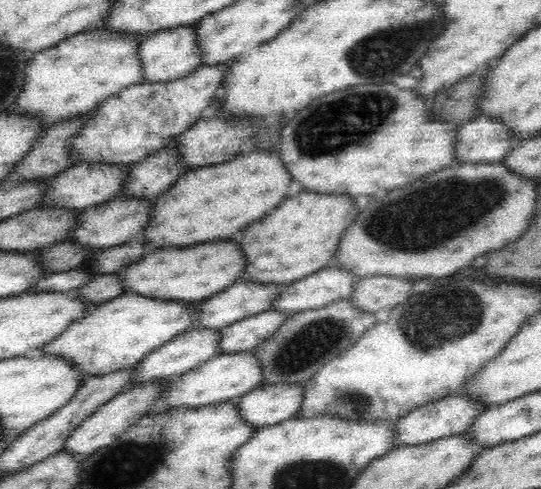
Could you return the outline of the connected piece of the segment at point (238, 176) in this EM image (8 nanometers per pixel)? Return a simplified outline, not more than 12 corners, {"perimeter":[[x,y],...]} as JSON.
{"perimeter":[[254,149],[153,200],[155,250],[236,238],[292,186]]}

